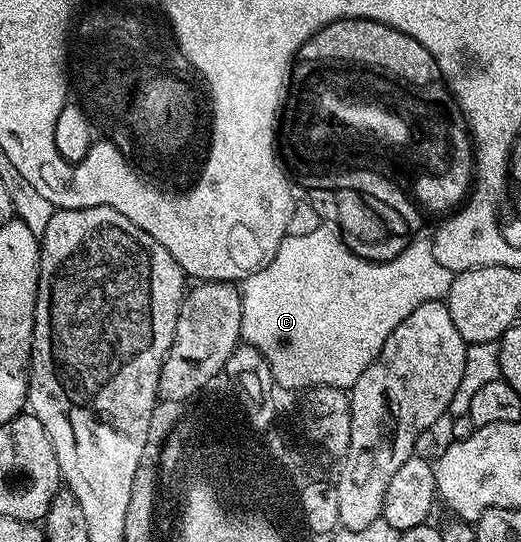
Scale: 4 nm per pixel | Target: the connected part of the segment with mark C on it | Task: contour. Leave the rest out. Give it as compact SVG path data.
M323 222L314 232L295 234L294 236L285 235L279 250L275 250L275 258L271 258L271 262L264 264L255 274L240 281L241 338L244 343L260 350L263 358L270 364L271 374L278 389L298 388L298 390L304 390L319 386L335 386L349 390L359 378L359 374L363 374L363 370L367 370L367 366L371 366L371 362L377 357L379 350L383 350L383 342L387 342L391 330L395 330L395 326L399 326L403 322L403 318L407 318L407 314L411 314L411 310L419 310L419 306L423 306L423 302L446 299L447 290L451 286L454 275L451 270L447 270L447 266L440 264L439 258L435 258L433 237L428 231L421 232L418 236L414 235L410 239L409 245L403 250L403 254L399 254L394 260L378 262L364 260L362 256L354 254L343 242L341 231L337 229L337 225L332 222Z

